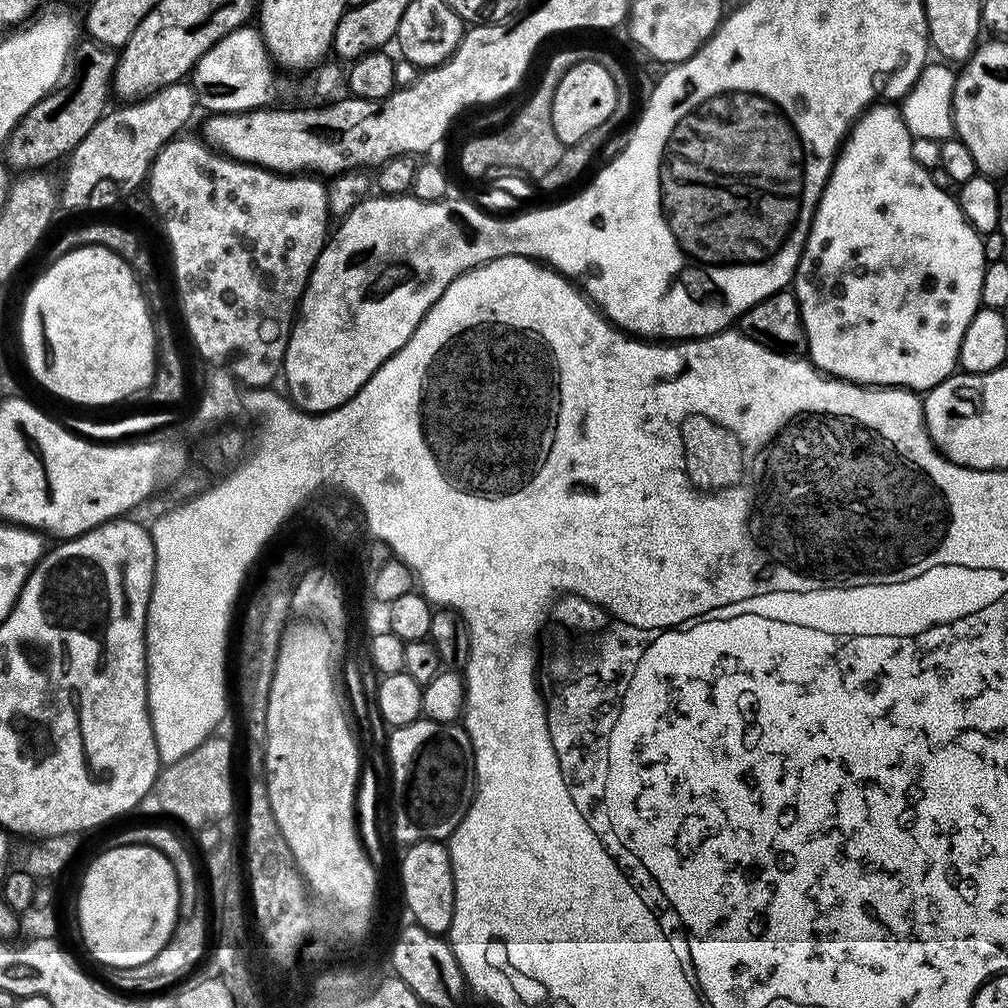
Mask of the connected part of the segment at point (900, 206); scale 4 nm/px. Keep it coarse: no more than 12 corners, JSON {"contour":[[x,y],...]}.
{"contour":[[860,113],[802,276],[807,359],[927,393],[982,307],[984,244]]}

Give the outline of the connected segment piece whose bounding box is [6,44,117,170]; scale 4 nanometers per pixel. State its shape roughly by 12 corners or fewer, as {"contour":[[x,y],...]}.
{"contour":[[91,45],[72,92],[31,108],[7,163],[40,170],[106,113],[117,53]]}

